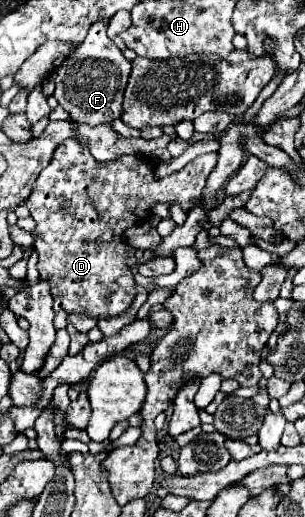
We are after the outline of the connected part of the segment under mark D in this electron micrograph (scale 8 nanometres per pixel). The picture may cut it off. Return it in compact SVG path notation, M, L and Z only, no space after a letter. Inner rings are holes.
M76 136L64 140L56 152L52 154L50 164L40 172L32 186L30 198L24 202L30 210L30 216L36 222L36 228L30 232L34 236L34 248L38 252L38 272L40 280L48 280L54 296L54 312L80 312L92 318L98 316L118 316L132 304L132 288L134 288L134 276L128 274L126 260L134 254L134 248L126 242L122 242L122 234L148 218L150 208L158 202L166 204L180 204L184 212L192 208L192 200L202 196L202 188L206 184L208 172L216 166L218 154L202 154L194 158L190 164L186 164L180 172L174 172L168 178L156 180L154 168L156 164L142 156L122 156L114 162L98 162L90 154L88 146L84 146Z

